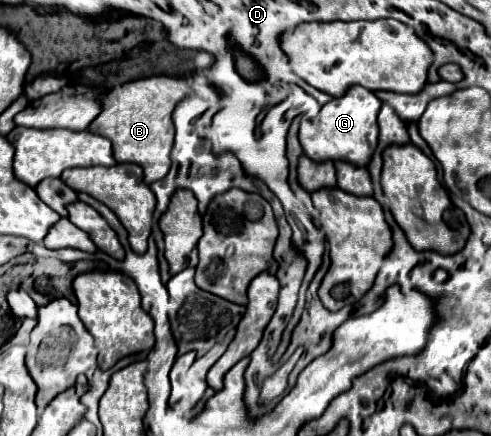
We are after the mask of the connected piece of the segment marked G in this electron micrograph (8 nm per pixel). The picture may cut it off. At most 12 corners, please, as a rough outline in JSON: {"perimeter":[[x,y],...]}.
{"perimeter":[[352,86],[300,122],[314,162],[368,166],[376,144],[376,94]]}

